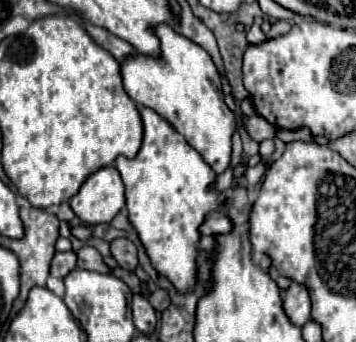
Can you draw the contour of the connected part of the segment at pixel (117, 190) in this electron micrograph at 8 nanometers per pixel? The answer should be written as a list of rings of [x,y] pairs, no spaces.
[[[104,166],[90,174],[78,194],[70,200],[74,214],[94,226],[110,222],[124,206],[124,184],[114,166]]]

